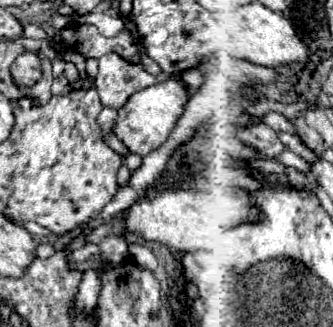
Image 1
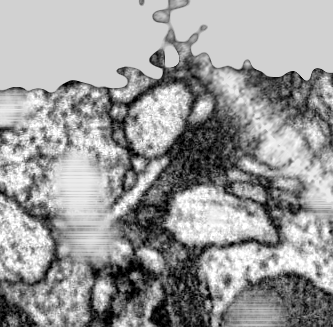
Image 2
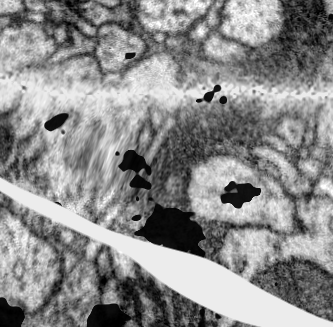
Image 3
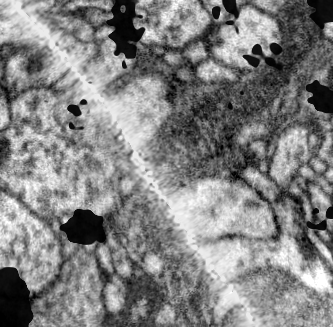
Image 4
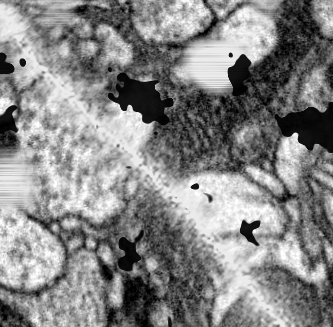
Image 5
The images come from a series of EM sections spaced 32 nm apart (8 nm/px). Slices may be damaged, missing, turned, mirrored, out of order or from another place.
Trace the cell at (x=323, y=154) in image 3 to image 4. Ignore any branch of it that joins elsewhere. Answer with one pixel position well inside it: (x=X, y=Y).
(x=290, y=152)

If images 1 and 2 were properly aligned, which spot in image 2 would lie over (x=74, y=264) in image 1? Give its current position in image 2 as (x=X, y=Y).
(x=86, y=267)

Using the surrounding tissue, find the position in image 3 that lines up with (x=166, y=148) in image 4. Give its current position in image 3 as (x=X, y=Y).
(x=191, y=117)

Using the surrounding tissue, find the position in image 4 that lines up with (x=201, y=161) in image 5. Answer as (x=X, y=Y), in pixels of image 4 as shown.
(x=208, y=168)

